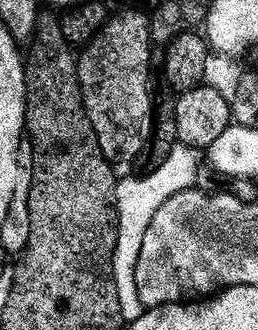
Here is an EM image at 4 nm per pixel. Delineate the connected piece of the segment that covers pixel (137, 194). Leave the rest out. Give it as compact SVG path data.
M174 143L165 153L162 162L148 174L142 176L119 177L114 185L114 208L117 214L117 240L113 252L113 280L117 294L122 292L122 280L118 278L118 268L130 268L130 284L135 282L135 264L139 257L140 243L152 216L172 194L180 193L197 183L200 175L197 153L184 144Z

